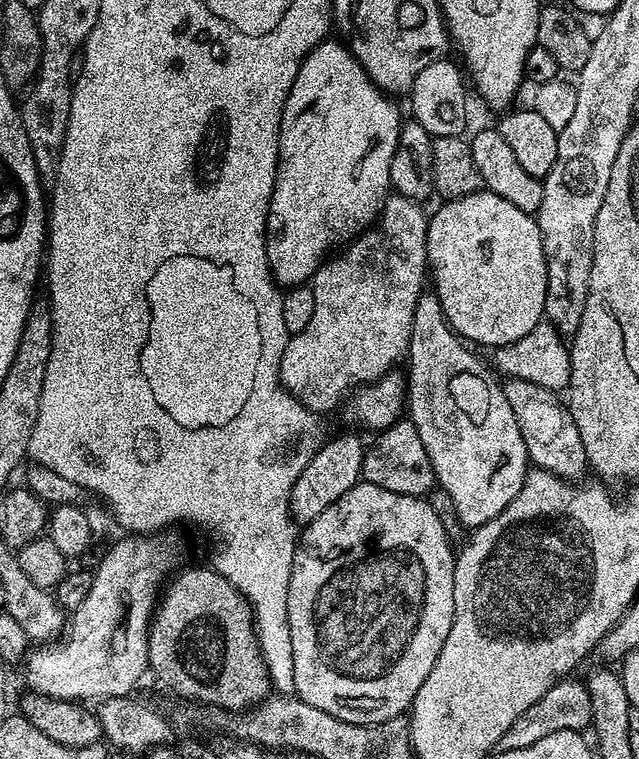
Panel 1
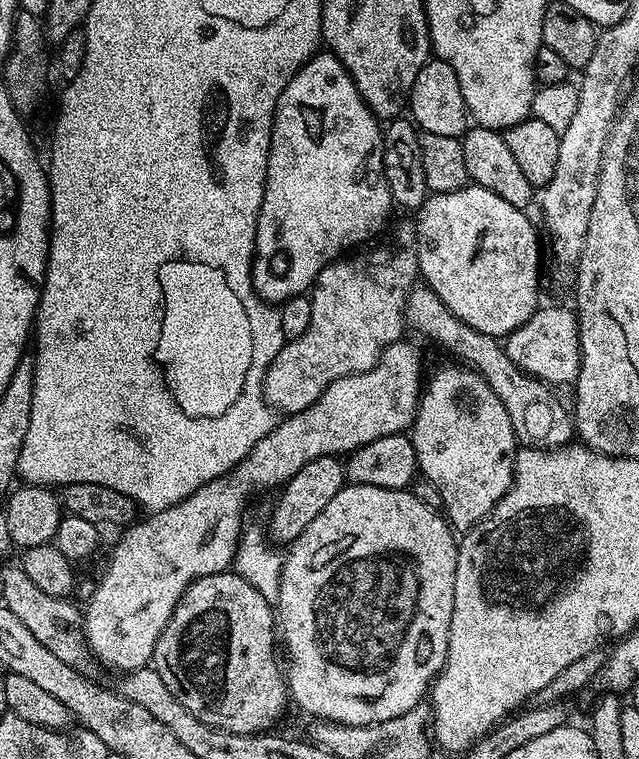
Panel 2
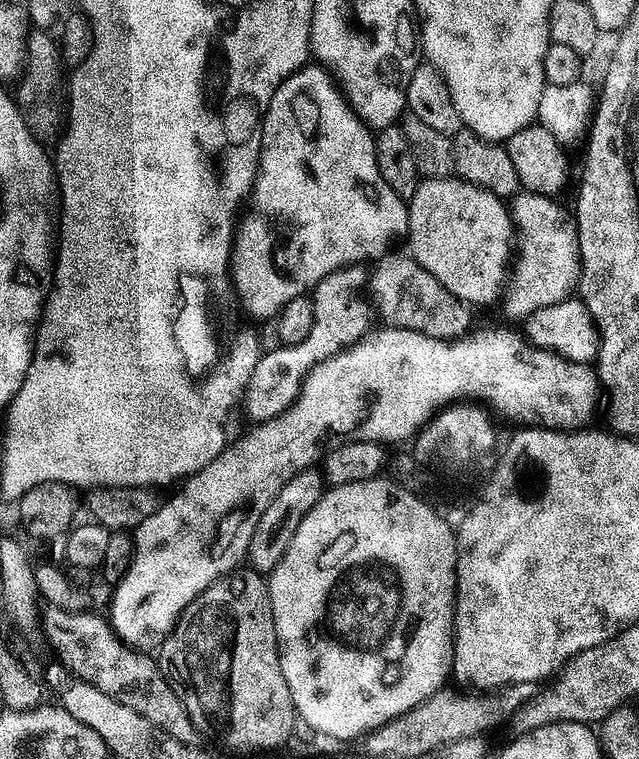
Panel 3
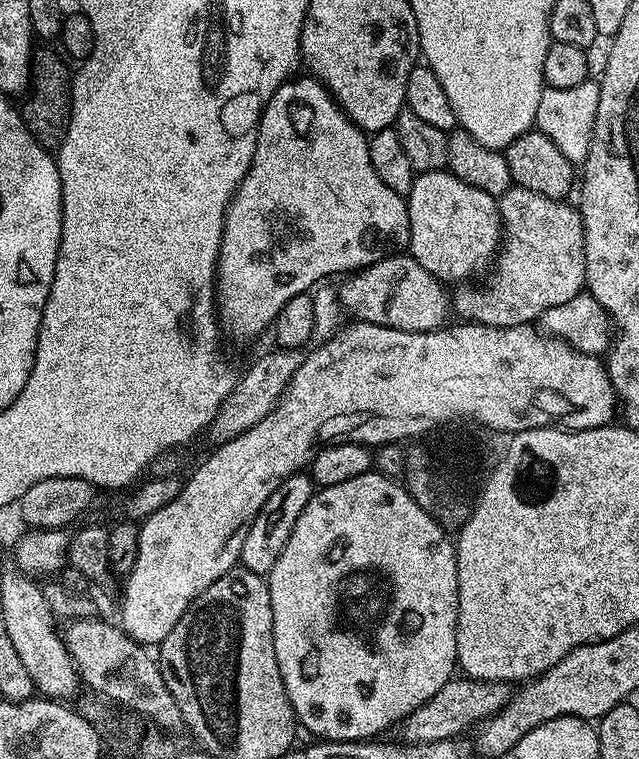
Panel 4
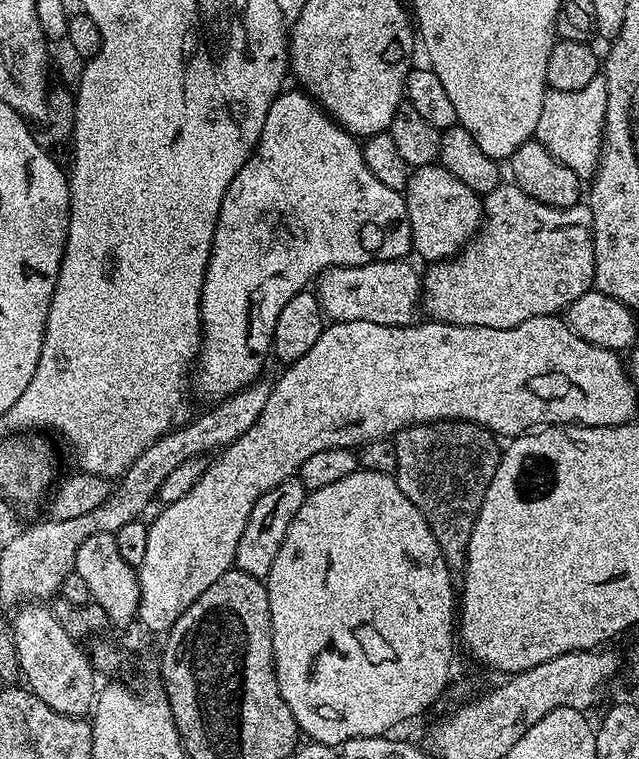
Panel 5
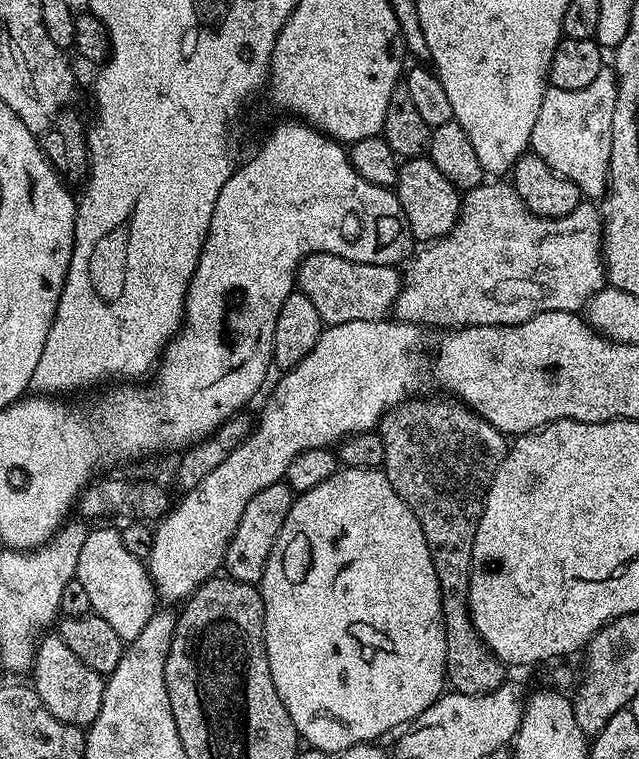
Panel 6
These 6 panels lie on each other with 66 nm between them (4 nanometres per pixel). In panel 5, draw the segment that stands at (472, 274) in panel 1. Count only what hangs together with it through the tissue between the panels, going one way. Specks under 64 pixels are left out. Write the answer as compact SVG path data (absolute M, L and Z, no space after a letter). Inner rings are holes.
M439 163L411 169L403 198L408 207L415 255L420 255L427 262L451 260L463 252L464 245L480 231L481 193L470 190L466 182L458 182L458 178L454 178L450 170L441 168Z

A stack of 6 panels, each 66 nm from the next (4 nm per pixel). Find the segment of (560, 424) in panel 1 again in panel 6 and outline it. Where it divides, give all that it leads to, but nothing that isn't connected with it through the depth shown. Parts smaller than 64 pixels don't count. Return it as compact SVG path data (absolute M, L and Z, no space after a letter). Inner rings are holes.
M315 252L300 263L296 271L298 290L314 302L325 325L342 322L385 319L395 309L400 293L402 272L391 264L363 264L338 258L338 254Z

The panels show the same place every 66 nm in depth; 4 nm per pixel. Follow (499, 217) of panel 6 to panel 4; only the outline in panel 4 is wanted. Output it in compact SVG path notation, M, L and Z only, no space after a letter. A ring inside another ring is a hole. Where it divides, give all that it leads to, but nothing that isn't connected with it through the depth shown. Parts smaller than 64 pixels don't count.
M510 187L506 190L506 194L498 197L498 203L502 243L494 261L492 281L489 282L485 292L475 292L474 289L468 288L472 286L461 287L464 289L456 298L454 296L454 308L464 315L461 317L478 324L495 328L519 328L531 325L546 310L562 306L562 302L570 302L570 298L585 291L584 227L579 207L572 205L571 208L571 203L542 198L542 194L534 194L534 190Z

